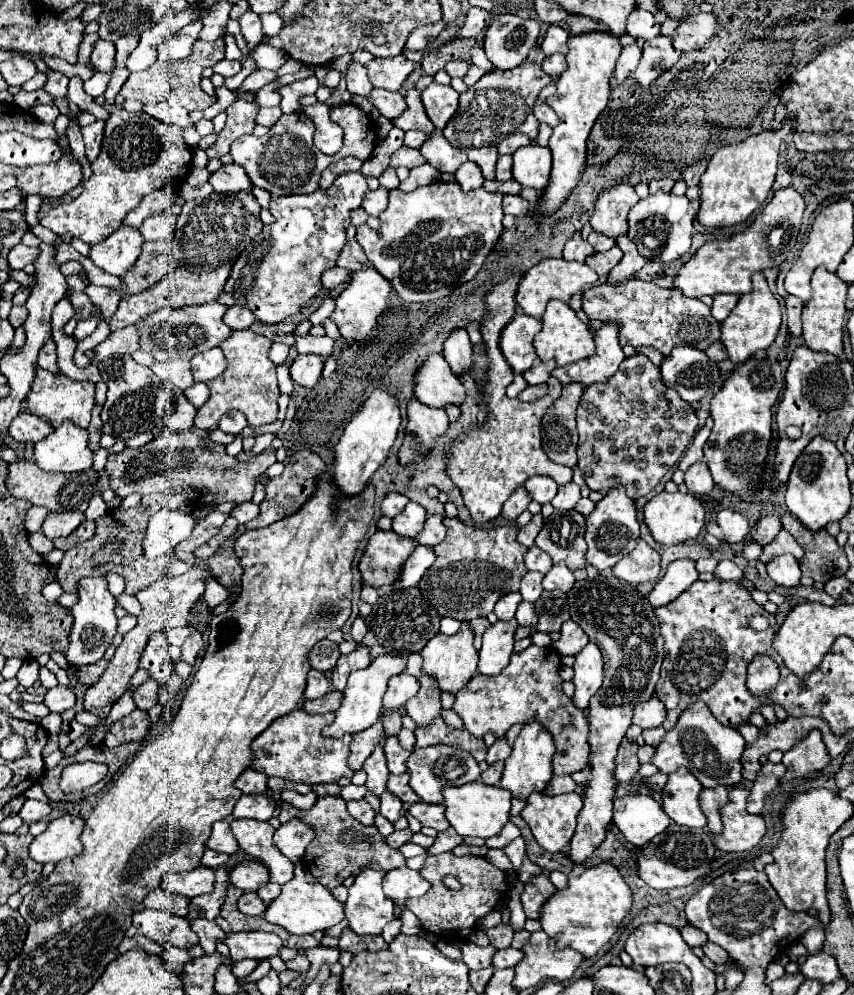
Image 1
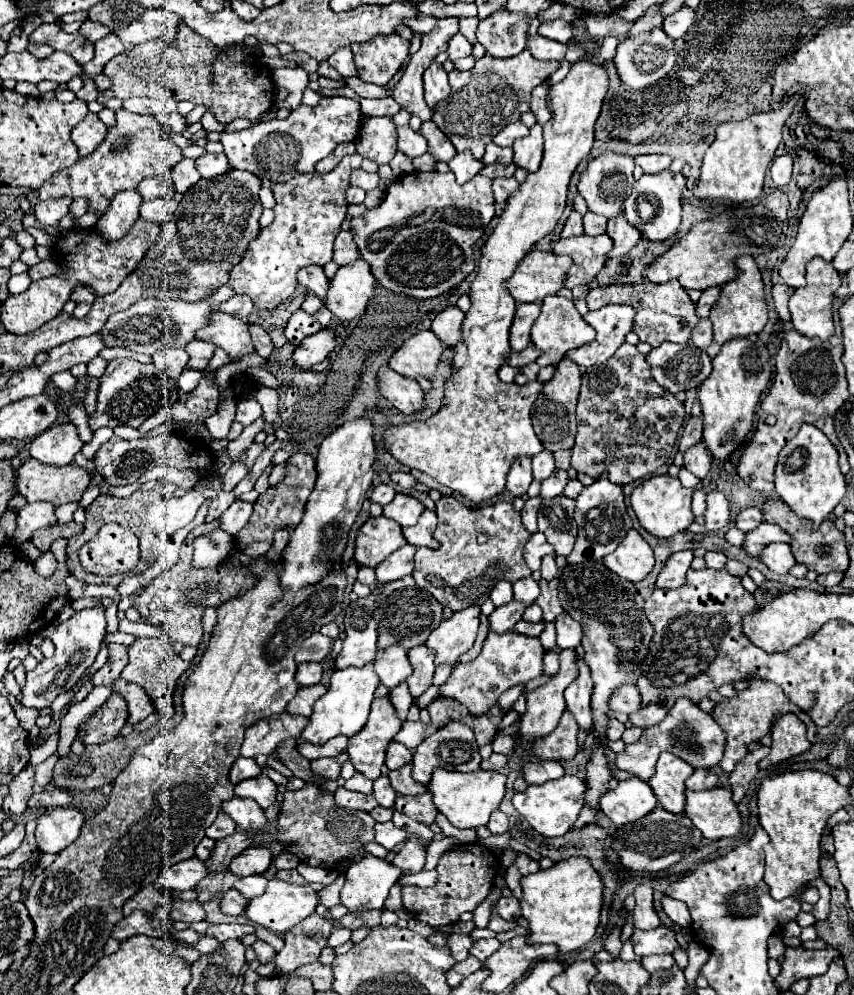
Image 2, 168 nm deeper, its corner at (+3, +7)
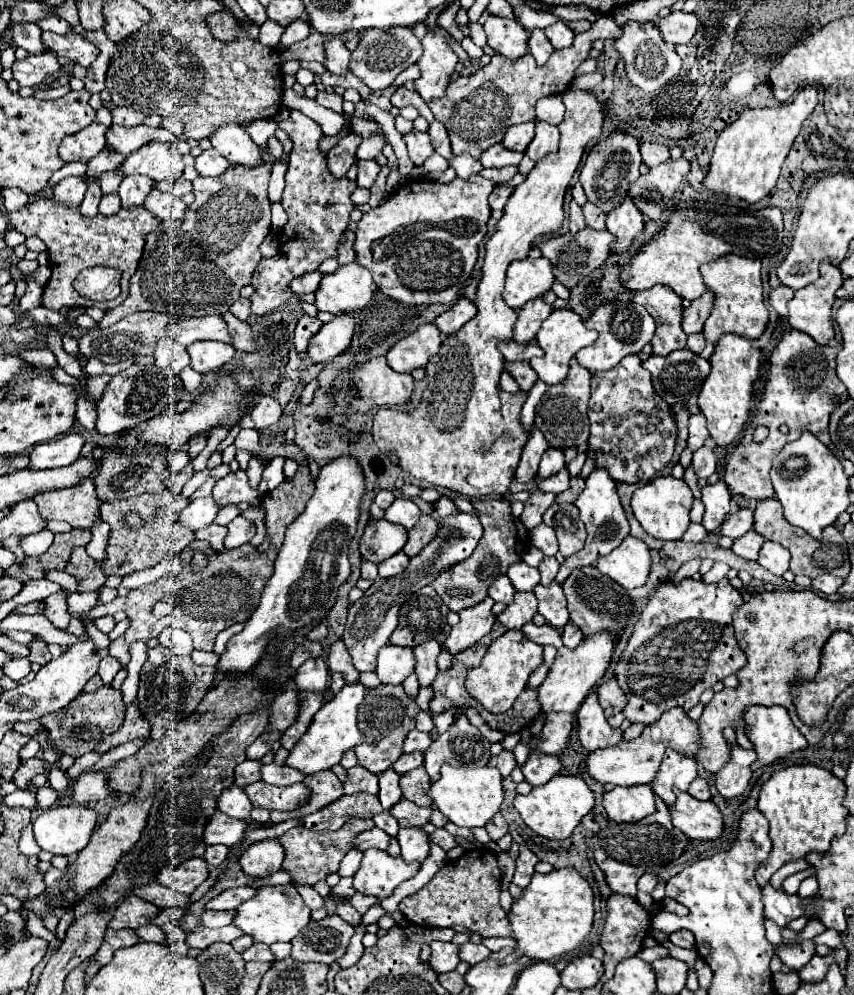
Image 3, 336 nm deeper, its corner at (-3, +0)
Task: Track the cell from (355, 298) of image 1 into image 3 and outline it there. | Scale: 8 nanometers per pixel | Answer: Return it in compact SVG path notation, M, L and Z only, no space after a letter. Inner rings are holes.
M360 263L340 265L334 273L326 273L316 289L318 311L334 315L352 313L372 299L372 275Z

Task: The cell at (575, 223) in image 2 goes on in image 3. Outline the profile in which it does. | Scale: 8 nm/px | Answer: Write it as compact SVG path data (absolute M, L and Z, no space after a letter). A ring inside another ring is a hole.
M572 199L570 201L570 213L568 213L568 227L570 227L570 233L586 227L584 223L584 215L582 215L582 207Z

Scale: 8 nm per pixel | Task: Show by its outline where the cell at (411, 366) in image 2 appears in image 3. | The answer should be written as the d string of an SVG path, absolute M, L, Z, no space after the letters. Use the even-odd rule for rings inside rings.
M424 323L388 349L388 365L398 373L410 373L412 369L424 367L428 359L438 353L440 343L440 331L434 327L434 323Z

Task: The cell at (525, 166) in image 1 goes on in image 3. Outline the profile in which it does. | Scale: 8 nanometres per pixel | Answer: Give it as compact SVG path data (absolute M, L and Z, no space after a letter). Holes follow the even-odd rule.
M536 121L536 137L528 145L526 155L532 161L540 161L544 159L544 155L556 153L556 147L558 147L558 127L544 121Z

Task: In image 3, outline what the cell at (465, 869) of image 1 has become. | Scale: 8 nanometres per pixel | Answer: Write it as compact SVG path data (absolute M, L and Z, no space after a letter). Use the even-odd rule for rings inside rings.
M486 849L466 851L458 861L448 861L418 893L400 901L400 913L418 927L464 925L482 937L508 937L506 911L500 907L500 867L496 855Z

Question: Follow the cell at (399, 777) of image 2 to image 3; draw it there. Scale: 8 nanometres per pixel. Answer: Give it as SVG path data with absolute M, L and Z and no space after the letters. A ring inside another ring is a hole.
M416 767L400 777L400 787L402 793L408 801L420 805L420 807L430 807L432 799L428 797L428 787L430 787L430 777L424 767Z

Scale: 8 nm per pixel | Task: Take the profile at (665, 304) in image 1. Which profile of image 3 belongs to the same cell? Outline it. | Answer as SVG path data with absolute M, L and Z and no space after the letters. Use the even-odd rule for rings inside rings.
M654 285L644 291L628 291L616 297L618 301L634 301L648 309L648 313L656 321L656 335L652 339L652 347L656 355L668 355L676 349L686 347L686 333L680 327L682 319L682 299L664 285Z

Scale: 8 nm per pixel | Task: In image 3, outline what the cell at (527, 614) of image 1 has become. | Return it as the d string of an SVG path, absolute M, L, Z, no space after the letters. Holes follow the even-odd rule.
M524 561L512 563L512 567L508 567L508 579L512 581L512 585L518 591L532 591L538 583L540 583L540 573L536 567L530 567Z

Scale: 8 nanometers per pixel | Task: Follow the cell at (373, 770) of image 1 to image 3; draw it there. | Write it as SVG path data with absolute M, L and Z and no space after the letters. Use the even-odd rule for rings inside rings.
M378 685L376 689L368 689L364 695L364 701L358 707L358 721L362 723L362 731L364 731L364 741L354 749L358 765L366 767L368 771L380 775L382 771L386 771L388 767L392 767L392 763L402 755L402 743L406 739L406 735L414 729L416 723L416 715L418 715L420 707L416 705L416 701L406 695L402 685Z

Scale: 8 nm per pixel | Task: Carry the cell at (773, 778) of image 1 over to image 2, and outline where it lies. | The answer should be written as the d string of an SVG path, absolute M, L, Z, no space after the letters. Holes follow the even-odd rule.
M760 746L756 750L748 752L748 756L744 758L744 762L740 762L736 766L736 770L730 774L730 788L732 788L732 794L734 794L732 796L734 802L742 802L744 800L750 782L758 774L758 762L764 760L768 754L770 754L768 746Z

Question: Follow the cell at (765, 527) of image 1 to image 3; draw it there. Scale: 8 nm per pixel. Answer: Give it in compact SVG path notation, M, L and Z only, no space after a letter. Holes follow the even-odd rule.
M738 509L734 513L730 513L724 523L720 525L720 535L726 535L726 537L742 537L746 531L752 529L752 511L750 509Z

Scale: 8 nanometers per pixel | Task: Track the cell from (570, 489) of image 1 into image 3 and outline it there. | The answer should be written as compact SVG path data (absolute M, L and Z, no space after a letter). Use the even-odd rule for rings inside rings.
M564 467L556 475L540 481L538 483L538 489L540 491L550 491L550 493L556 493L558 495L558 493L562 493L562 491L568 489L568 481L570 481L570 475L568 475L568 469Z

